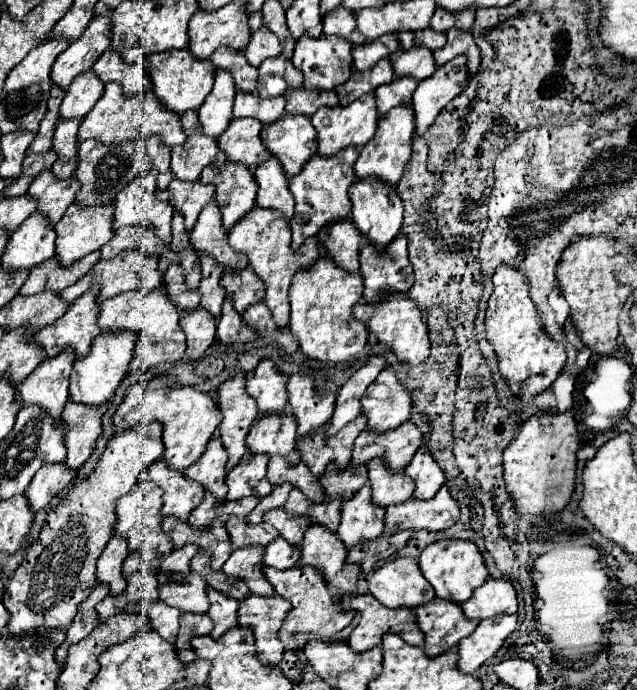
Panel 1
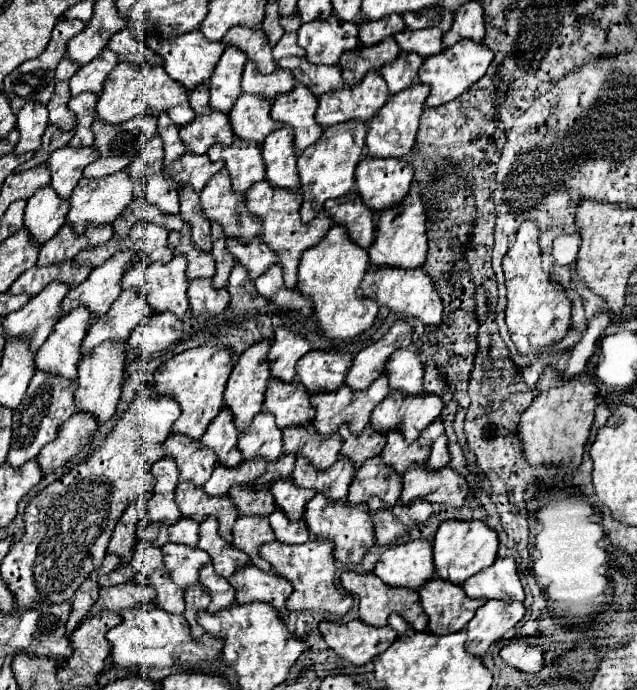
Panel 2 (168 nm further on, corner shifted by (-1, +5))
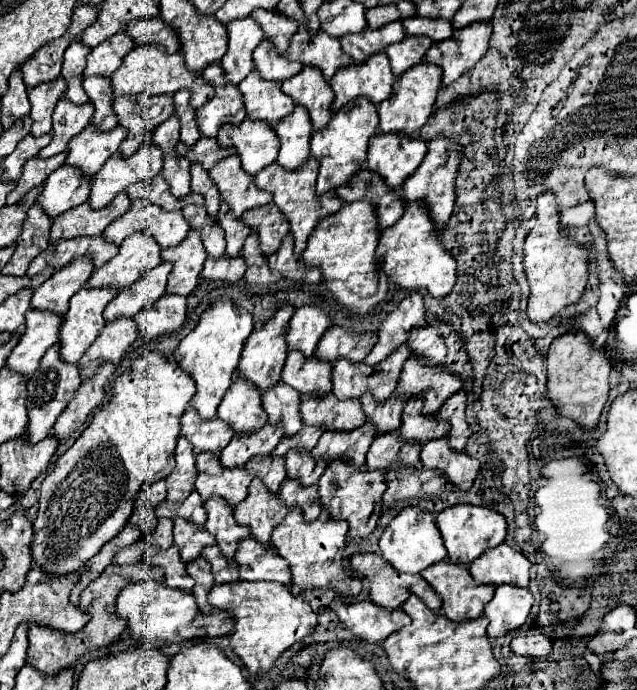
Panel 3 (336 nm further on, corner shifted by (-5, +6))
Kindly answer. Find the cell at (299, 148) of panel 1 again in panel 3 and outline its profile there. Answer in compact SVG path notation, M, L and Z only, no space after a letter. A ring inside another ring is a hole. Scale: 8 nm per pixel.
M310 65L304 67L296 77L282 83L282 91L292 97L296 105L302 105L310 113L310 121L314 131L320 131L328 125L332 111L328 105L332 105L332 87L316 69Z

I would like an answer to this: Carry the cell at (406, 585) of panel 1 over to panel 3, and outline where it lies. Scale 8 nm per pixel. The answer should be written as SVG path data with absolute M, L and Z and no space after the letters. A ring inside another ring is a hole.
M418 507L404 509L382 533L380 537L380 551L382 557L398 571L408 575L418 575L420 571L428 569L430 565L436 565L444 561L444 543L440 537L440 531L436 529L436 517L428 511L422 511Z

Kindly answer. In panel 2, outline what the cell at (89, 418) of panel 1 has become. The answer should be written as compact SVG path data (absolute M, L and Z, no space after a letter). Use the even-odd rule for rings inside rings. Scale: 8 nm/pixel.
M104 342L98 346L88 358L80 358L78 362L78 388L76 388L76 408L90 412L98 422L106 422L114 412L120 400L120 386L124 378L124 342Z

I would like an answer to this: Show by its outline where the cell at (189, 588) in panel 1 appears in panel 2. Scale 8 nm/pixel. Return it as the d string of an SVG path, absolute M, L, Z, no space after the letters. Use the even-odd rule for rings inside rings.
M164 544L164 564L170 570L172 580L184 588L188 584L198 582L198 570L210 560L210 556L200 548L180 546L180 544Z

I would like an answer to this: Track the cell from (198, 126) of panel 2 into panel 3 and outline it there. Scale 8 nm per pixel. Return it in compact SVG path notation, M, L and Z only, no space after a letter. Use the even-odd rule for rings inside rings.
M220 63L208 65L204 69L202 79L210 83L216 95L204 105L204 109L196 111L196 123L204 137L216 137L220 125L240 125L244 117L244 103L240 101L240 91L232 89L232 85L224 85L224 75L220 73Z

